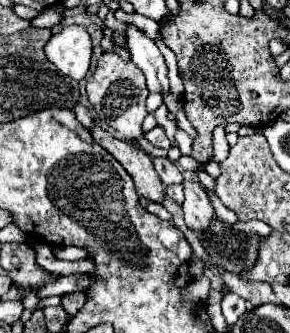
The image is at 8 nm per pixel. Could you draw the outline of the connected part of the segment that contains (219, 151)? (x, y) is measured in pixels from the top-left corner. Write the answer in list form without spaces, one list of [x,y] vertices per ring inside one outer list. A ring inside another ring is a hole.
[[[224,125],[222,127],[216,127],[214,129],[214,151],[212,151],[212,157],[206,161],[206,163],[200,163],[198,165],[198,171],[204,171],[208,163],[220,163],[226,155],[228,155],[230,147],[226,143],[226,135],[224,135]]]

